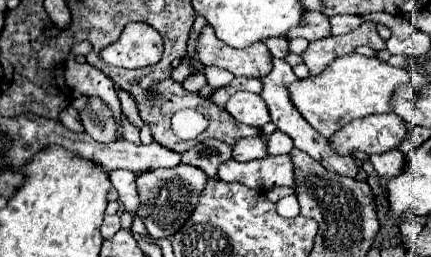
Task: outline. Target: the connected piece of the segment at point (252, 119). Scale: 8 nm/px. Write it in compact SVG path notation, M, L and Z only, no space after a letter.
M236 92L224 106L238 122L248 126L264 126L270 122L268 108L264 100L260 100L260 94L254 92Z

